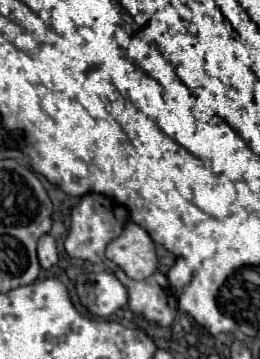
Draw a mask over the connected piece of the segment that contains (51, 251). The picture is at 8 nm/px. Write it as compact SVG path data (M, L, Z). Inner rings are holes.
M42 235L38 241L38 261L42 269L50 269L58 261L58 249L52 235Z

